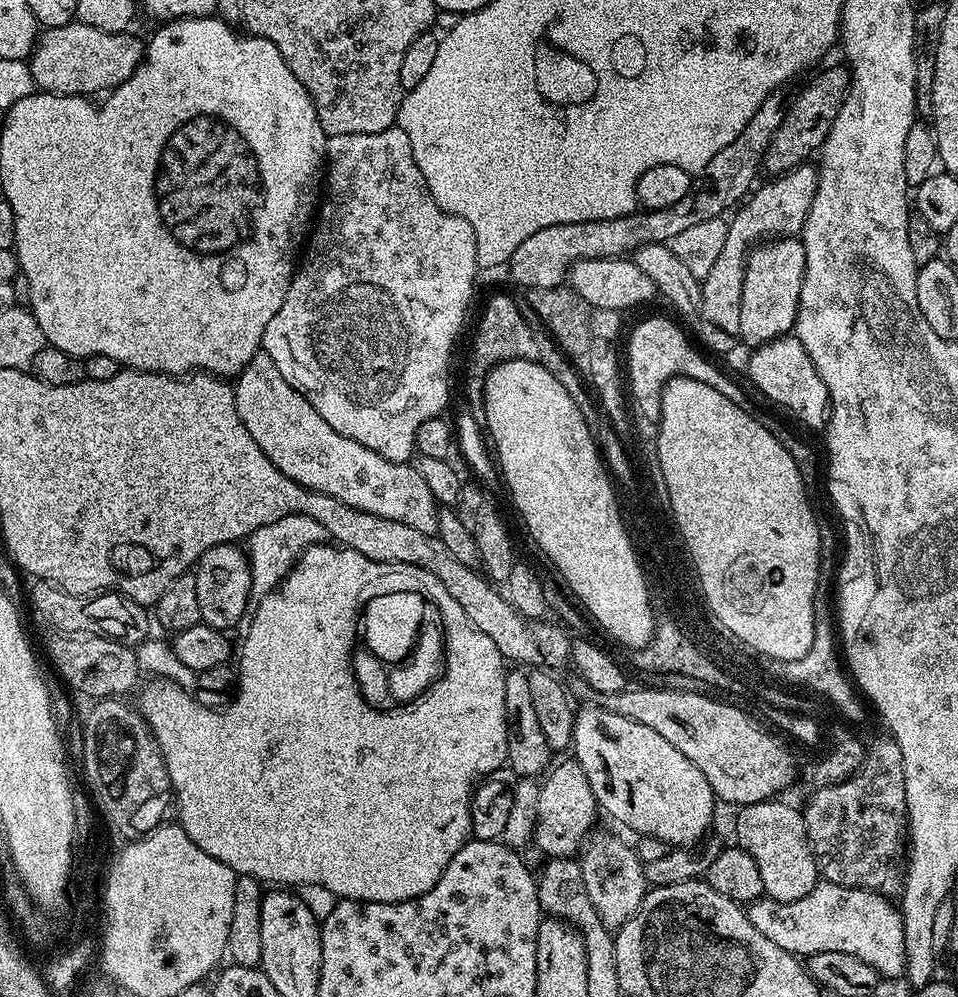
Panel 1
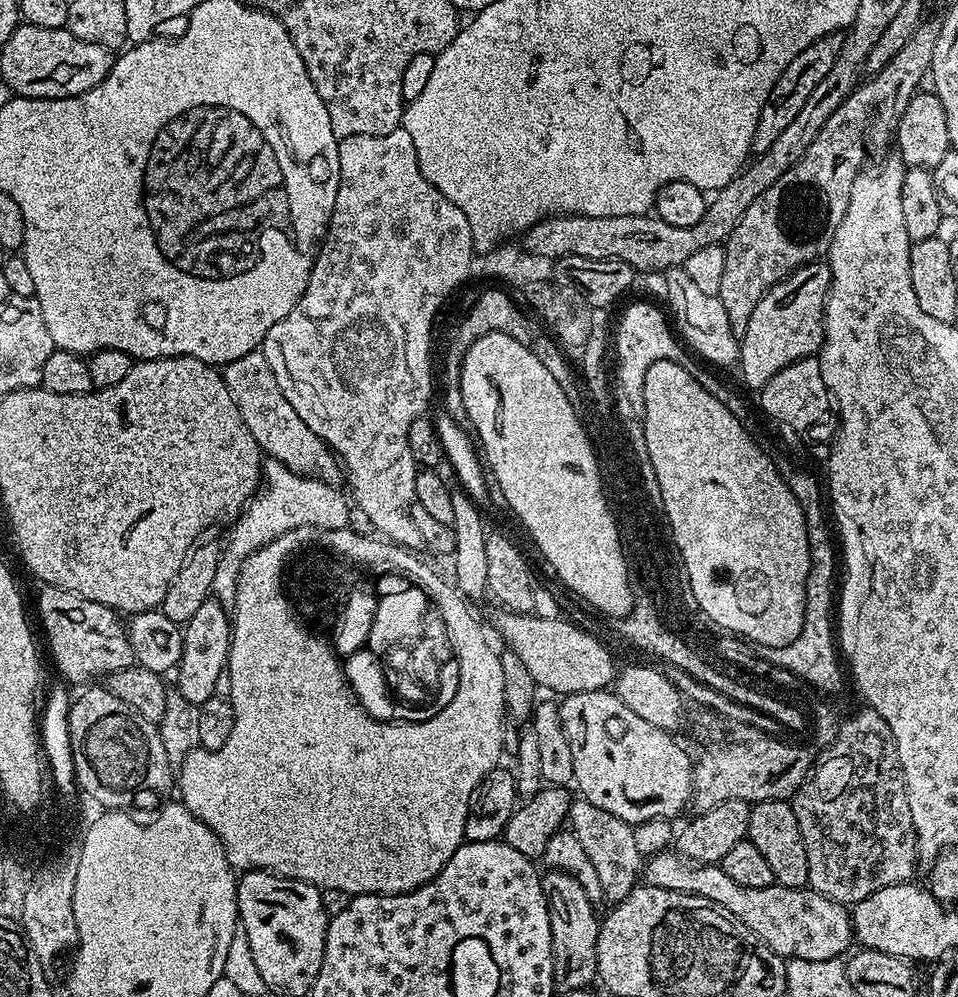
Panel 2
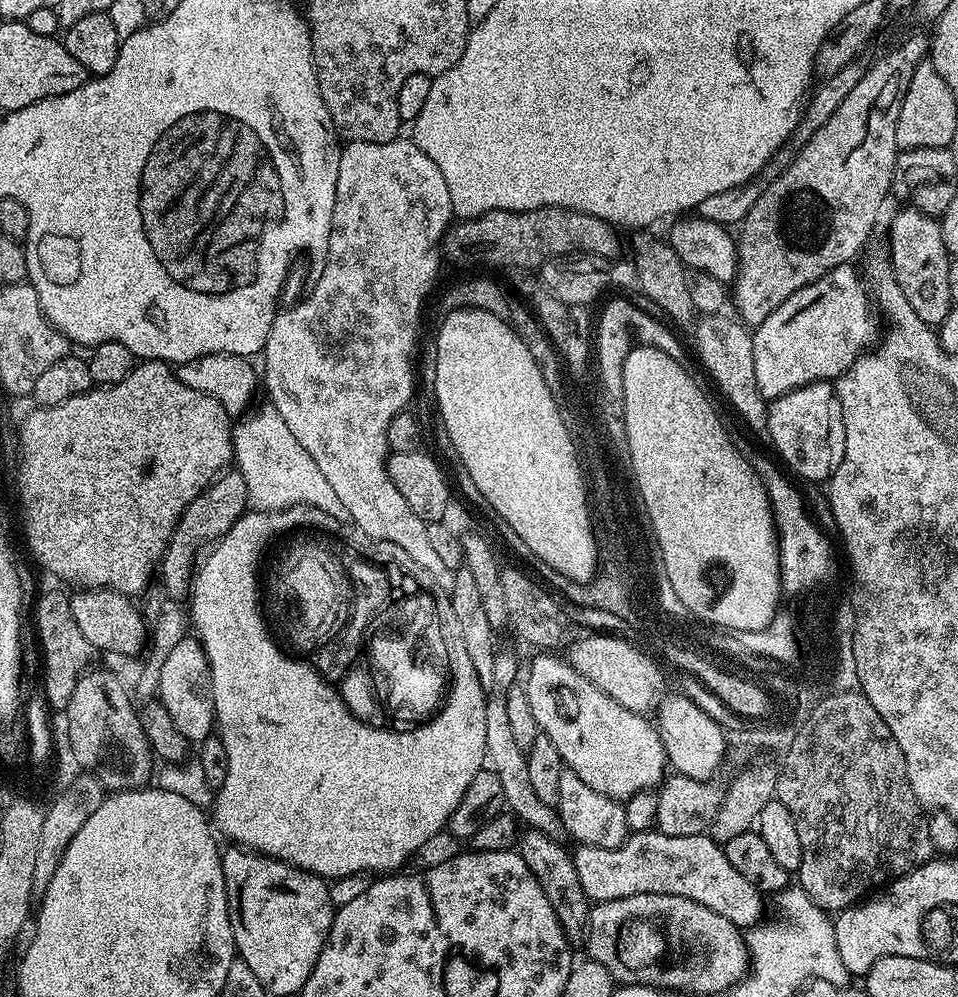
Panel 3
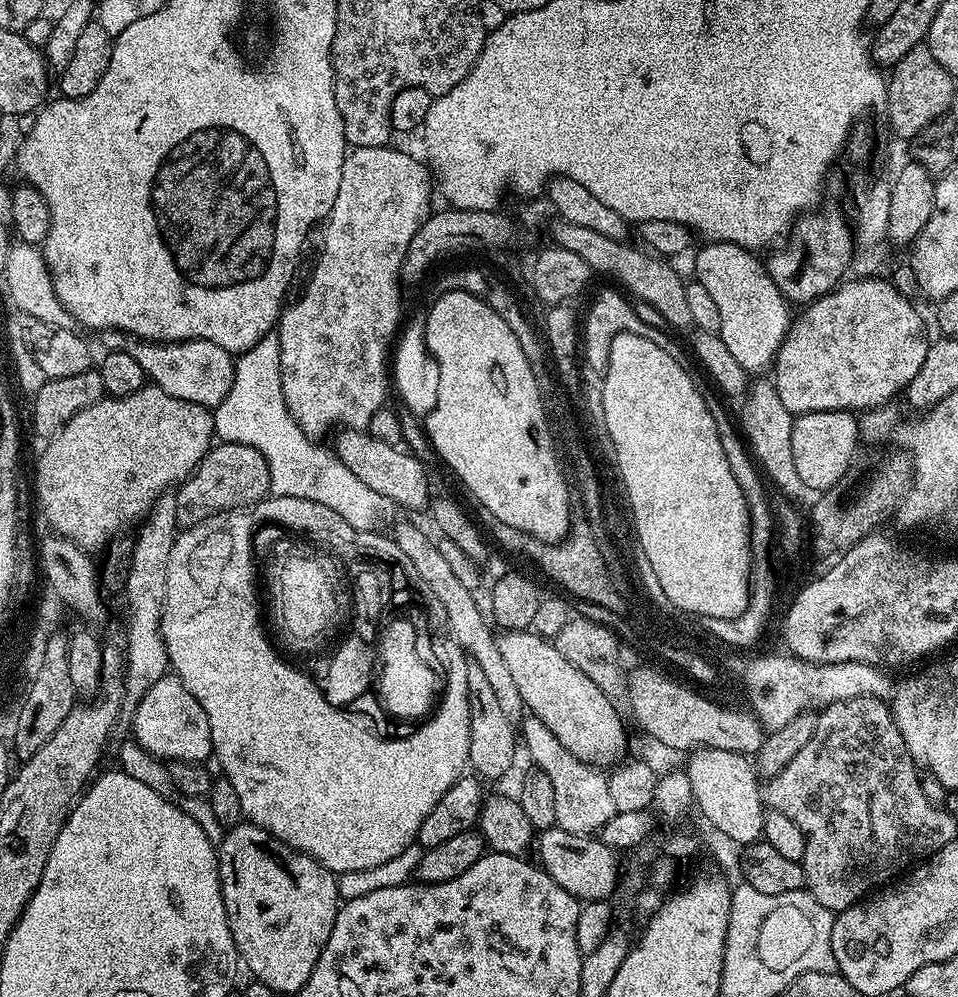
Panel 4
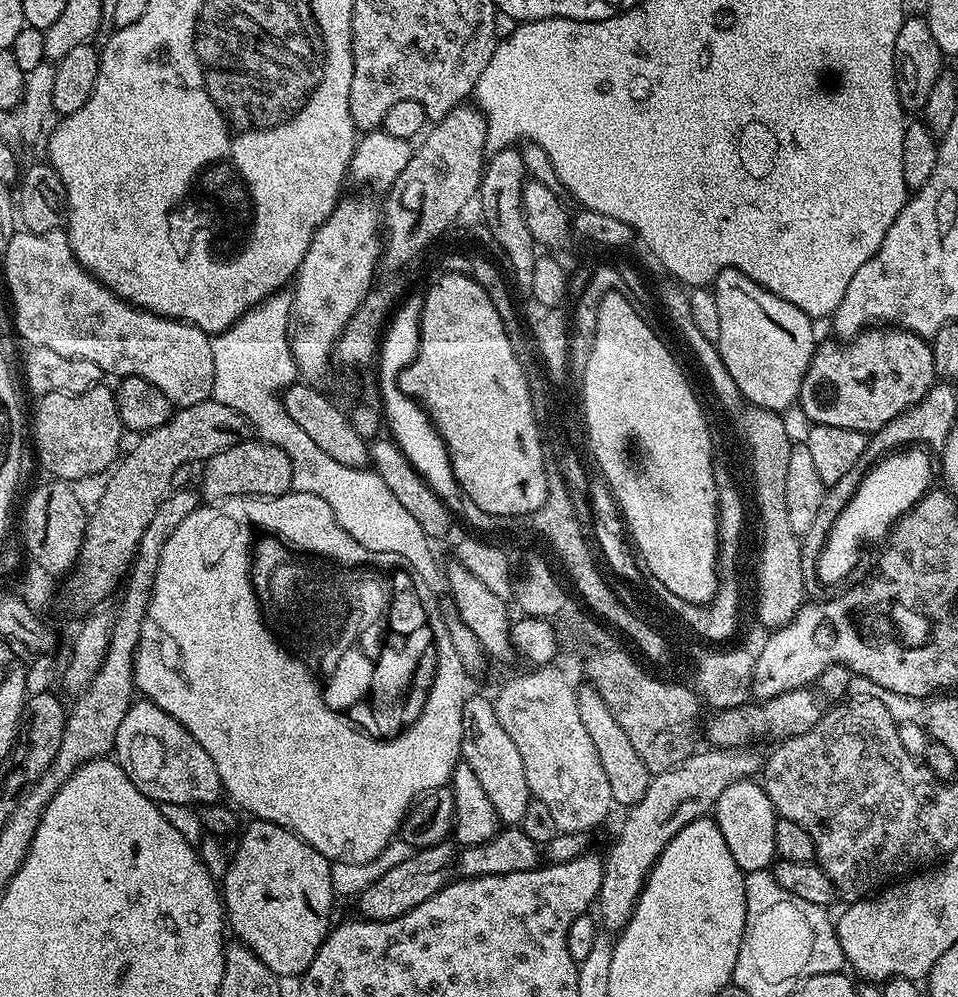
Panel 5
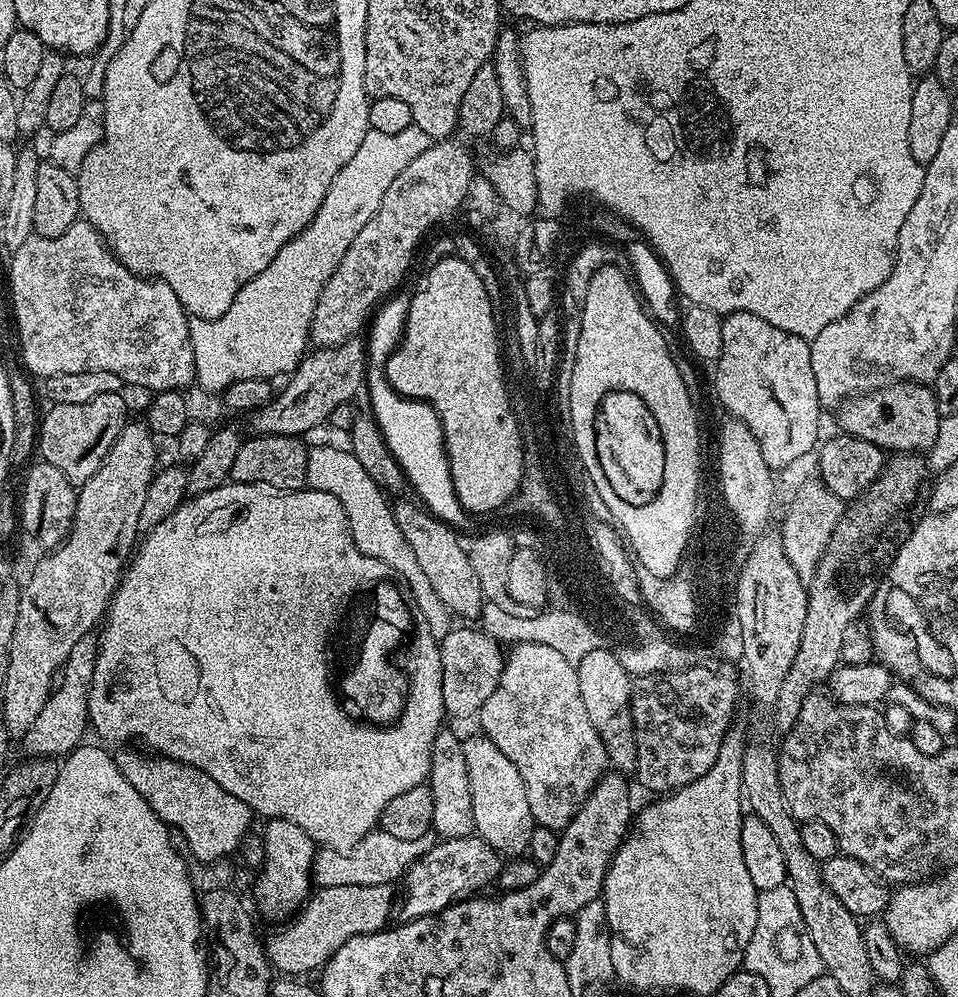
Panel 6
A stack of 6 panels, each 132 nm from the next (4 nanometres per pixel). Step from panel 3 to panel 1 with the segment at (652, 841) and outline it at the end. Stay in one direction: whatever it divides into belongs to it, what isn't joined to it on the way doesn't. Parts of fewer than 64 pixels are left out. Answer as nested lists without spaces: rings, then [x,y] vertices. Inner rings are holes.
[[[817,882],[814,890],[806,894],[806,898],[798,898],[798,902],[778,902],[761,898],[747,905],[746,911],[754,930],[758,934],[770,938],[774,946],[782,946],[792,956],[807,958],[825,952],[838,950],[838,954],[854,954],[854,958],[862,958],[866,966],[874,966],[876,973],[882,978],[888,976],[904,976],[906,966],[906,934],[904,933],[904,918],[895,903],[880,896],[879,891],[871,888],[847,888],[827,882]]]

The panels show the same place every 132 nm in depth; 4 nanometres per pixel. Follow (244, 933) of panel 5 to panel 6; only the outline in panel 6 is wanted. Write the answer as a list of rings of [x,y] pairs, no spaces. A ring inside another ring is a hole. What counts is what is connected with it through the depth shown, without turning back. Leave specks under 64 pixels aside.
[[[268,820],[262,828],[262,835],[265,844],[265,860],[264,864],[258,869],[260,877],[256,880],[256,908],[255,911],[265,916],[268,920],[276,920],[272,922],[284,922],[289,919],[303,905],[304,901],[310,895],[310,887],[313,883],[312,863],[316,861],[318,845],[310,838],[310,834],[306,834],[306,830],[302,830],[299,826],[294,826],[294,822],[286,822],[285,820]]]

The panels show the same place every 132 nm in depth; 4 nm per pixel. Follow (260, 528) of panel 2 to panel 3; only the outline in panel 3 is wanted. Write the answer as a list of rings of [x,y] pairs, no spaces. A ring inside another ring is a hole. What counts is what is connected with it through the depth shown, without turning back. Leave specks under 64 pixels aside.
[[[264,402],[264,405],[258,408],[249,411],[232,429],[232,459],[242,478],[246,478],[249,505],[257,512],[277,512],[305,504],[318,510],[326,510],[326,514],[339,520],[348,520],[346,506],[342,506],[338,494],[334,494],[330,482],[326,482],[322,470],[318,470],[314,458],[310,458],[310,454],[302,450],[302,442],[298,442],[298,438],[290,434],[290,426],[286,426],[282,414],[278,414],[278,410],[271,402]]]

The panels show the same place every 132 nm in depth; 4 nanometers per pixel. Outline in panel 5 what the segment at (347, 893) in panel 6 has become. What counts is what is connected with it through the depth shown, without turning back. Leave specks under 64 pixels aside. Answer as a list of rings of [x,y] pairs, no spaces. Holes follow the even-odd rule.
[[[445,842],[435,844],[429,848],[417,848],[398,866],[386,870],[382,878],[378,878],[366,890],[362,890],[358,897],[360,903],[359,915],[365,920],[393,920],[410,910],[414,906],[422,906],[426,898],[434,898],[438,890],[442,890],[449,883],[448,871],[453,871],[458,860],[458,848],[455,843]]]

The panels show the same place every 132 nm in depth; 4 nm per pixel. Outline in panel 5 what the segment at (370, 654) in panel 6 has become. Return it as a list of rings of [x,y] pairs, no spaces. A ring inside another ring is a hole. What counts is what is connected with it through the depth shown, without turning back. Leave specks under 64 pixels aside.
[[[428,624],[406,635],[392,634],[388,640],[379,647],[376,654],[374,670],[370,688],[370,703],[374,709],[374,718],[377,719],[378,730],[376,734],[381,739],[392,739],[404,730],[404,710],[402,702],[414,678],[414,674],[424,656],[433,647],[433,631]]]

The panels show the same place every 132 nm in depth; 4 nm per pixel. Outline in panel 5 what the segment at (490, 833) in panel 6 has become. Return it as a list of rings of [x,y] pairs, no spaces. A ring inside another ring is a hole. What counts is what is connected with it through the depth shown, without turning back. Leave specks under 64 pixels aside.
[[[472,694],[465,699],[460,755],[463,763],[468,764],[470,770],[474,770],[474,778],[478,778],[482,790],[486,790],[501,825],[519,825],[530,803],[526,770],[522,766],[518,746],[514,746],[510,734],[502,730],[502,722],[498,722],[496,717],[495,703],[489,697],[487,700],[484,696]]]

